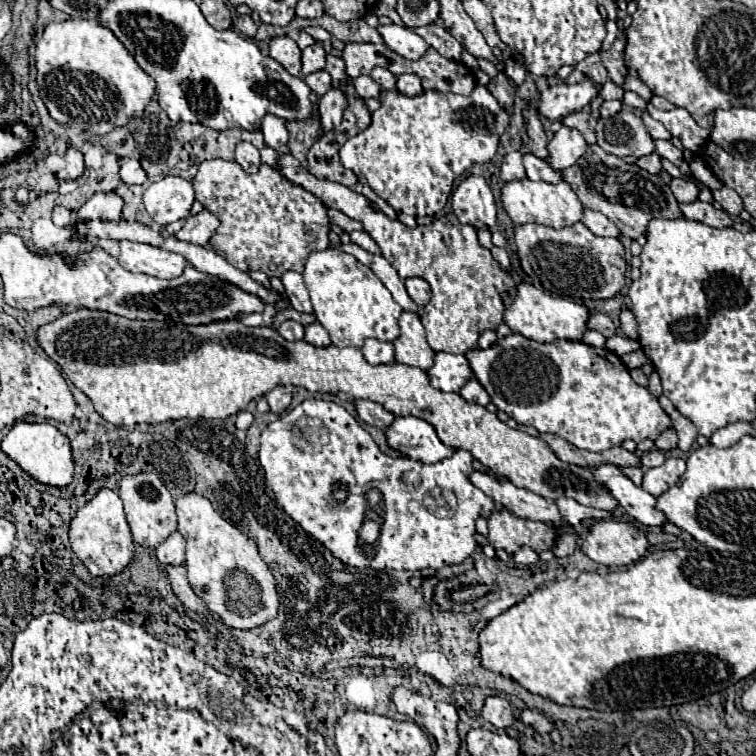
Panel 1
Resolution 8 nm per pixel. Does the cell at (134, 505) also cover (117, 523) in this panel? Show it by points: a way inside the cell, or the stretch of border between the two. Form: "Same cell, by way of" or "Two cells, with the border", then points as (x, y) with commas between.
Two cells, with the border (118, 492), (118, 495), (121, 497), (121, 500), (124, 504), (125, 514), (129, 526), (131, 527), (134, 543), (136, 543), (137, 546)

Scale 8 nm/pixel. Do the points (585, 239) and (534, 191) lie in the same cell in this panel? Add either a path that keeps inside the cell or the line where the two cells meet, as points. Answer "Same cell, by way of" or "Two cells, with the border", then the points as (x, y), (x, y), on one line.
Two cells, with the border (515, 226), (537, 223), (560, 230), (573, 226), (577, 222), (582, 222)

